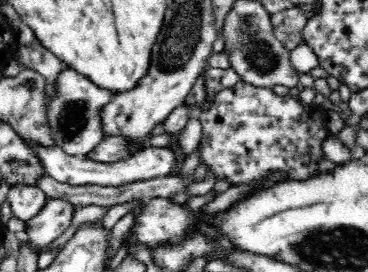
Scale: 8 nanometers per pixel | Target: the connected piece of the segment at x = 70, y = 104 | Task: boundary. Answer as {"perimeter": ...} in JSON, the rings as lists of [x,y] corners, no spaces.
{"perimeter":[[[64,69],[55,81],[56,96],[46,94],[47,123],[53,140],[68,155],[85,157],[105,138],[100,109],[112,99],[111,91],[100,89],[95,83],[72,69]]]}

